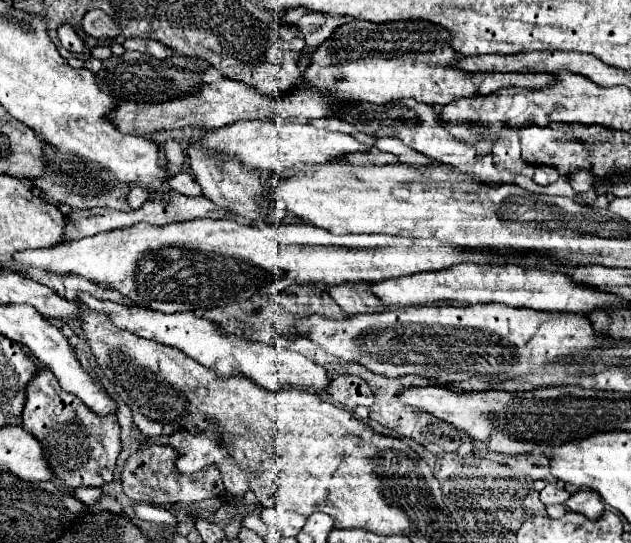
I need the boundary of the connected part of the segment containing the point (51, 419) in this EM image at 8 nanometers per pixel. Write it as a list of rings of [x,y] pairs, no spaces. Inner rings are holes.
[[[40,369],[28,383],[22,427],[44,447],[44,459],[60,485],[68,489],[102,487],[112,481],[116,459],[120,455],[120,425],[116,415],[98,417],[78,397],[62,391],[54,375]]]

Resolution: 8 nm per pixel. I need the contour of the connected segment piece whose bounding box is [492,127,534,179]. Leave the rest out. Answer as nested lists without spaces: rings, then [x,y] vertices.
[[[500,127],[496,133],[492,155],[494,155],[496,167],[510,169],[532,179],[534,167],[530,167],[528,163],[522,163],[522,157],[520,157],[520,131],[518,129]]]

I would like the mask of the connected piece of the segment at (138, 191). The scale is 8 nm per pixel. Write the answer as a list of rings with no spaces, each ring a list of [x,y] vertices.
[[[132,187],[130,189],[130,195],[128,195],[128,203],[130,203],[130,207],[132,209],[138,209],[144,201],[148,201],[150,199],[150,193],[146,191],[146,189],[142,189],[142,187]]]

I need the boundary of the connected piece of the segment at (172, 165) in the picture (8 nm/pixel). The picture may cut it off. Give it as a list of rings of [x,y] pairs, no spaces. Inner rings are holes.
[[[168,141],[164,145],[164,155],[166,155],[166,175],[173,177],[180,173],[186,160],[182,143]]]

